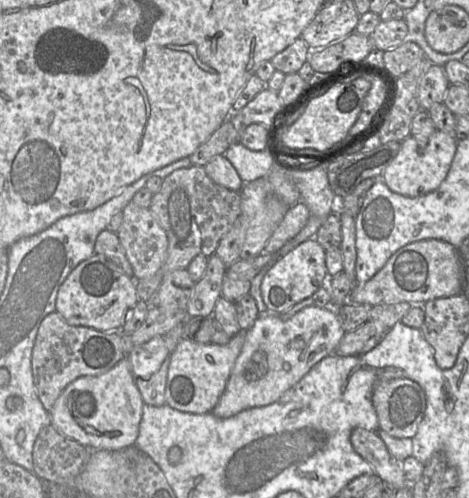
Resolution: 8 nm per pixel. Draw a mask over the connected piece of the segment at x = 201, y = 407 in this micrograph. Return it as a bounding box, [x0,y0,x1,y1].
[165,331,245,413]

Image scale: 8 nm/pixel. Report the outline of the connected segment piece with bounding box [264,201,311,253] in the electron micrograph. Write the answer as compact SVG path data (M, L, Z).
M302 201L289 207L282 222L266 243L264 253L272 253L280 250L304 228L310 216L308 207Z

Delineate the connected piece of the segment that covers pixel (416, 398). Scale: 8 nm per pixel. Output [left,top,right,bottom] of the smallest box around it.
[372,378,426,438]

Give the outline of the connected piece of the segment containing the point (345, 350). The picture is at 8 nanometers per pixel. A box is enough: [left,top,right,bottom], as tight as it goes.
[334,321,388,355]

